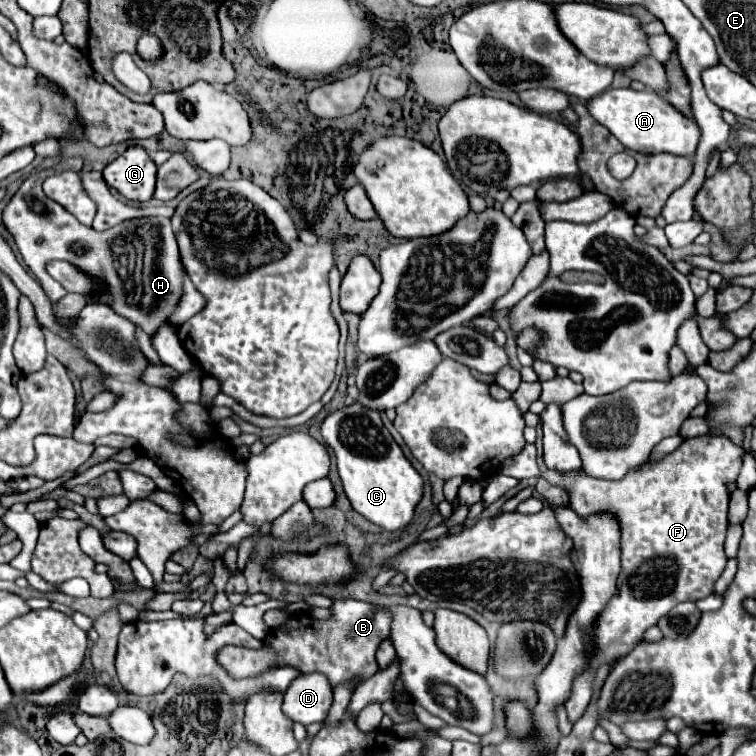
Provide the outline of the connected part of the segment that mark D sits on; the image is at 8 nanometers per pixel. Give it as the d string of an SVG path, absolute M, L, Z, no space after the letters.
M301 674L285 692L283 712L303 726L323 722L333 702L333 690L323 674Z

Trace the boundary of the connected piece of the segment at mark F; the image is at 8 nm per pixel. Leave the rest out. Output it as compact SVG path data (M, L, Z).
M695 436L685 440L673 454L661 462L631 470L623 480L609 482L579 474L545 472L545 478L569 494L569 506L589 518L599 512L611 512L621 526L621 574L617 594L601 612L595 624L597 654L591 672L575 678L573 694L565 704L567 718L575 724L589 700L591 682L601 664L629 654L643 632L659 622L679 602L697 602L713 592L715 580L727 564L723 552L727 532L729 484L737 482L743 448L725 436Z

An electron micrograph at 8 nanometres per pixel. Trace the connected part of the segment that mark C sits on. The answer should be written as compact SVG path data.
M351 404L329 414L321 426L321 434L335 452L339 476L353 510L389 532L405 528L423 498L425 480L383 426L381 414L361 404Z

